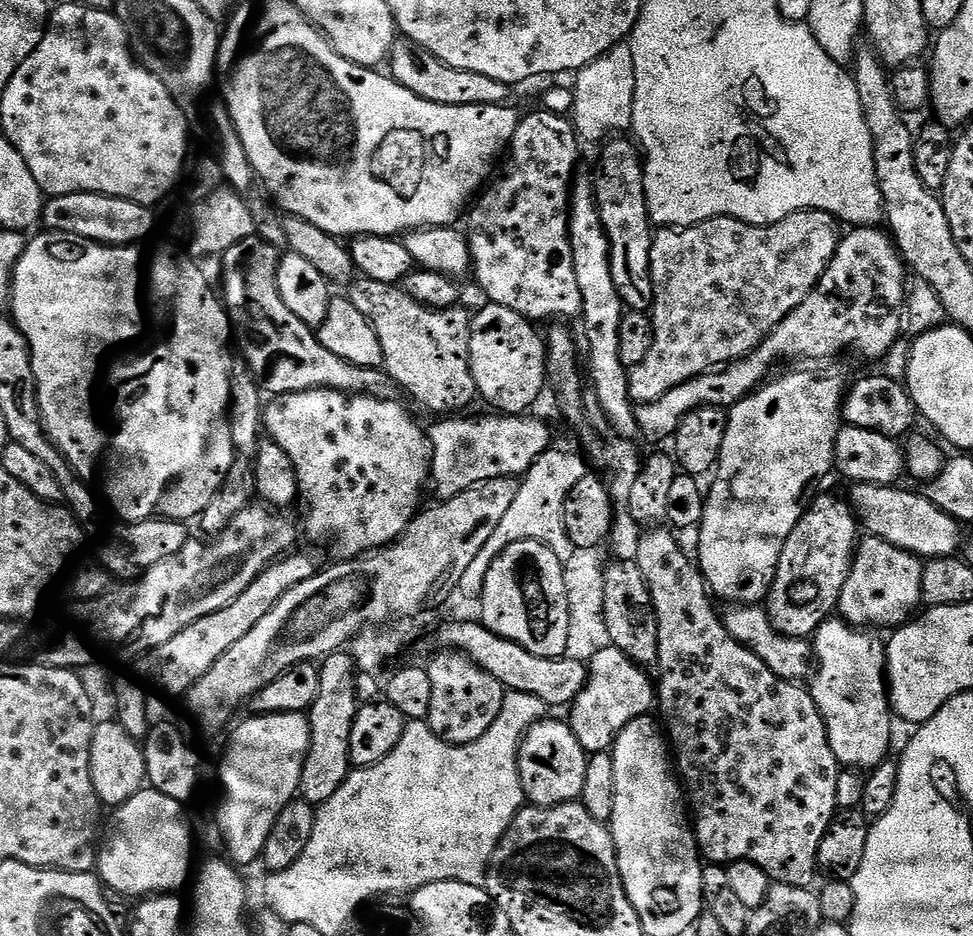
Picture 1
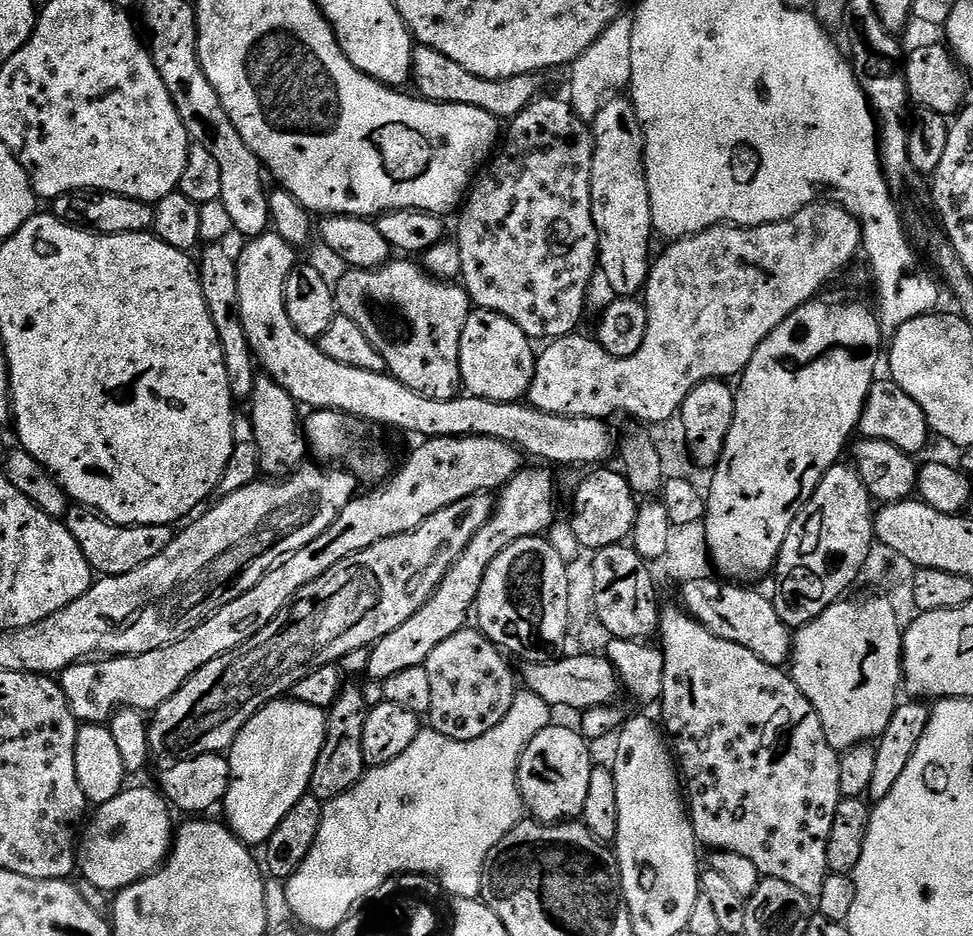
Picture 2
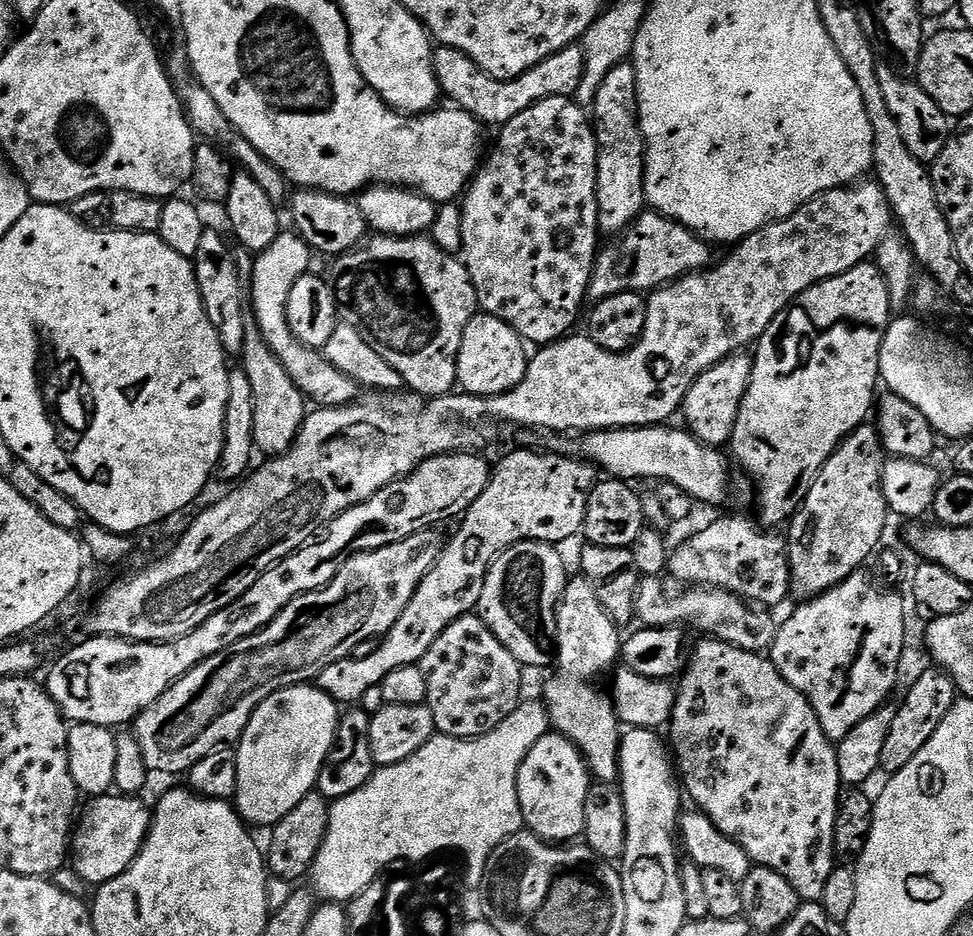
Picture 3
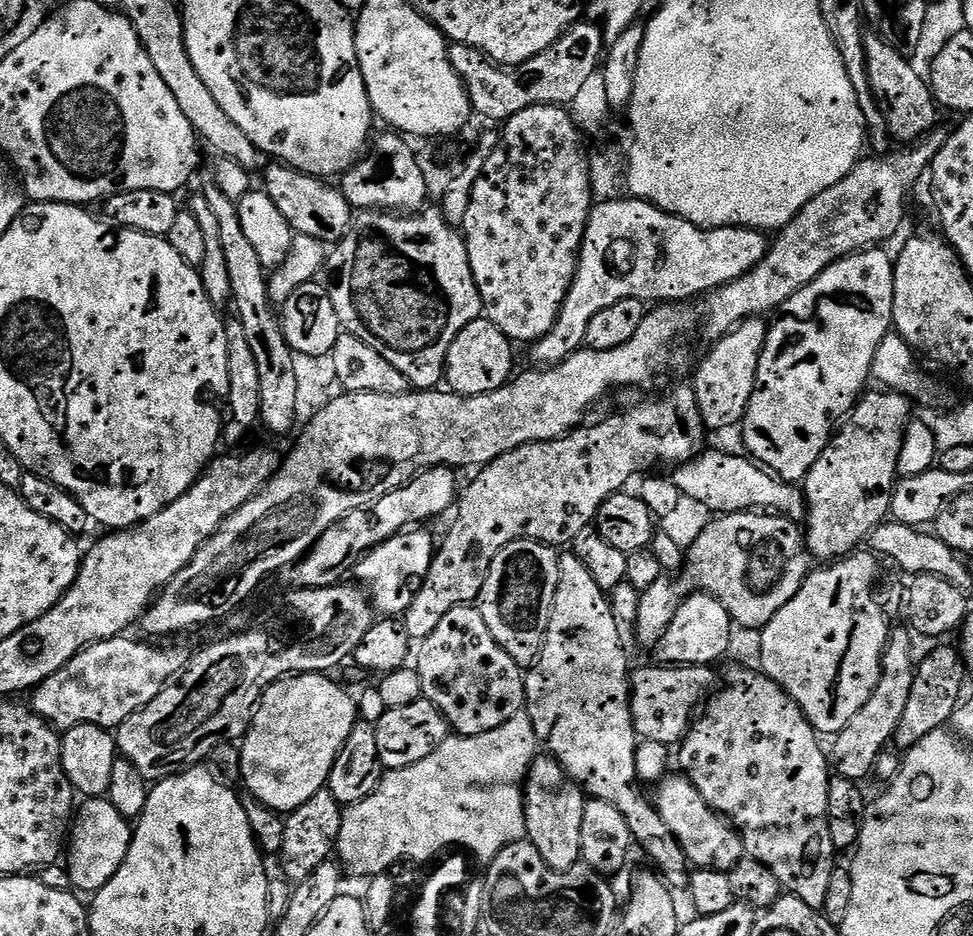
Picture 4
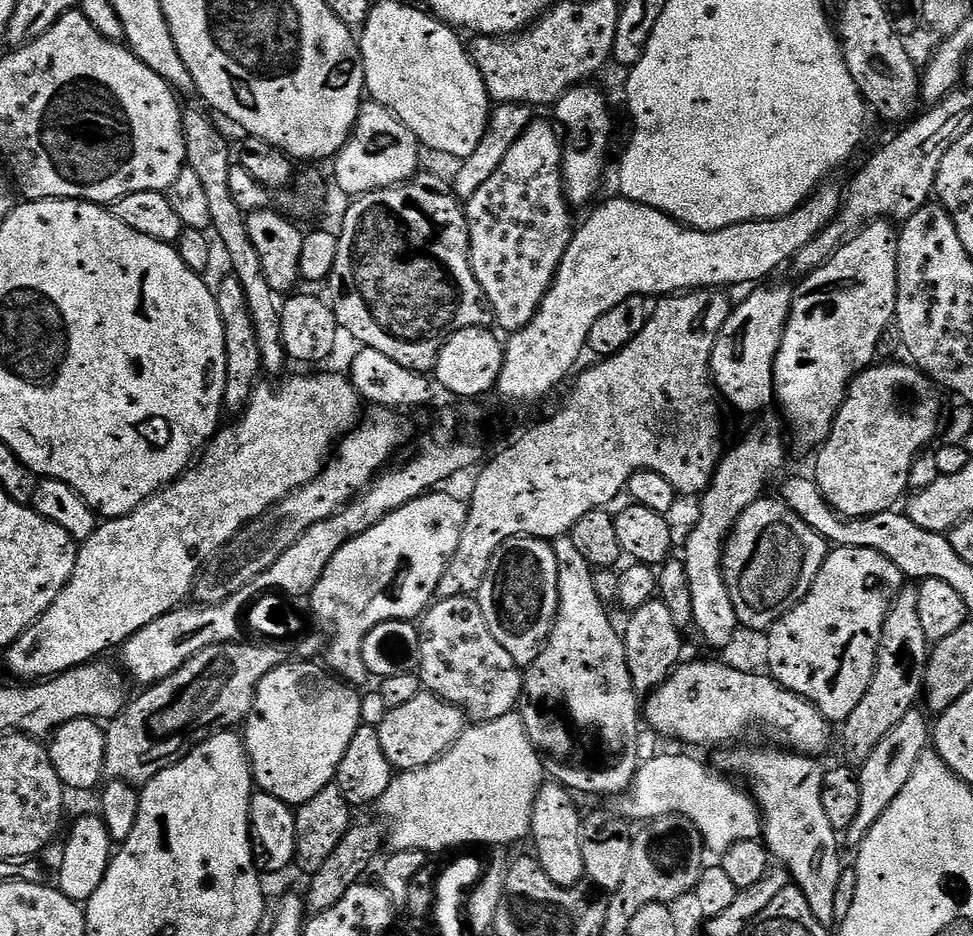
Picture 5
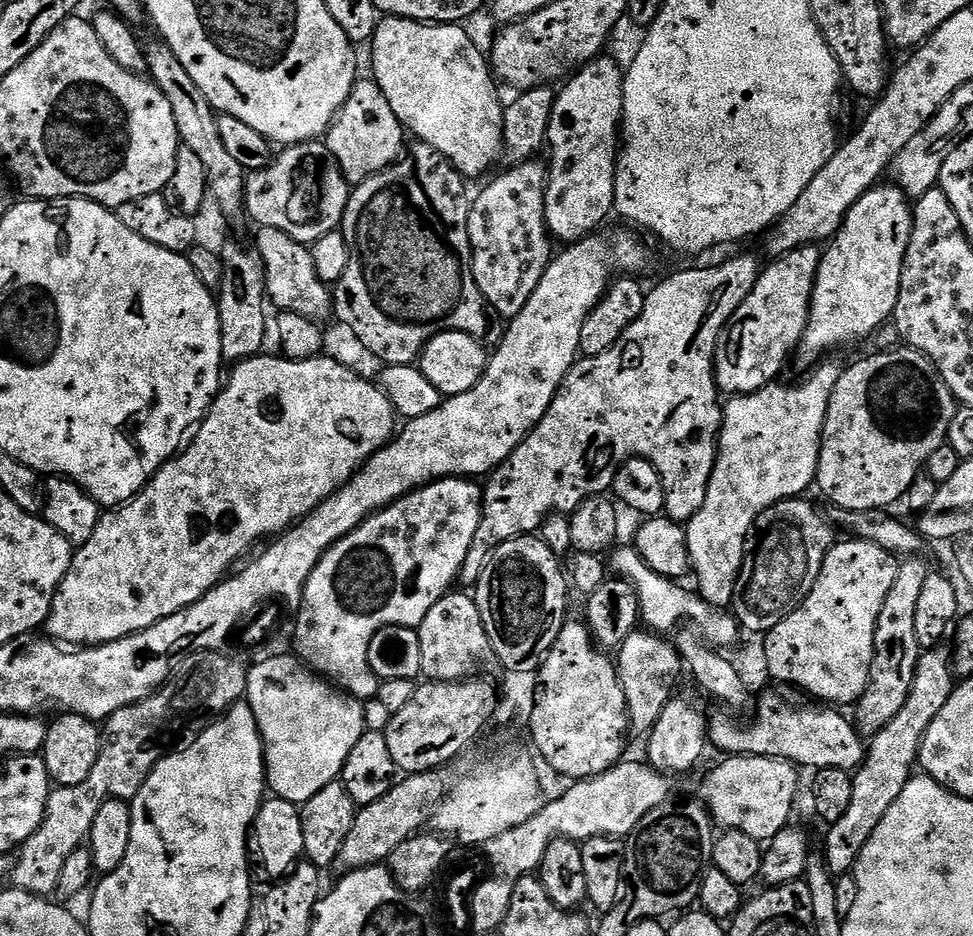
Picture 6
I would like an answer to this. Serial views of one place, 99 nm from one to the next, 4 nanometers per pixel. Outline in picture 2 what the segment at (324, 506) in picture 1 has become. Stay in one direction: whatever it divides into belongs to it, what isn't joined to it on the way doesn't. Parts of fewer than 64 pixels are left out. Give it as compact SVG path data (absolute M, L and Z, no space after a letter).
M312 410L307 413L302 427L311 455L313 457L316 455L317 461L339 462L356 477L357 481L364 483L365 480L366 483L372 484L368 486L379 485L393 475L391 454L384 449L382 441L375 440L368 433L370 428L365 421L357 420L355 416L346 416L343 412Z

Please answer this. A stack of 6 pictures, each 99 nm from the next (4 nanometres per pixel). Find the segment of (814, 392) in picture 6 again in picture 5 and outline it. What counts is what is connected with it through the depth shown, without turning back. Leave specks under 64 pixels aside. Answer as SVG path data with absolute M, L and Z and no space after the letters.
M779 419L764 420L761 424L756 424L748 432L748 437L741 442L737 448L732 448L723 453L719 466L716 467L716 477L712 484L699 497L700 517L696 520L696 525L692 528L692 533L688 536L688 541L684 544L684 554L682 561L685 564L686 578L692 587L693 596L693 622L695 631L700 631L700 636L712 648L723 650L731 638L734 637L738 627L736 611L732 596L728 592L728 584L724 581L724 546L728 542L728 535L732 533L732 528L738 522L738 518L748 509L755 500L761 499L764 487L779 474L784 468L784 463L788 460L788 452L784 449L784 436L780 433Z

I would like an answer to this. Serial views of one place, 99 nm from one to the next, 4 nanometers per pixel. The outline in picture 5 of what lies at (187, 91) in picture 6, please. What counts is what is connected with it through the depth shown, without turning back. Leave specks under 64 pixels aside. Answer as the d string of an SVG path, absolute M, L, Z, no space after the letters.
M185 107L180 117L186 142L186 164L198 174L199 181L202 182L207 195L212 228L218 232L226 245L227 263L232 263L231 275L236 276L238 282L242 282L242 290L246 290L246 306L250 306L250 318L254 318L258 350L264 363L263 371L280 372L284 364L286 365L280 317L282 296L273 290L270 282L266 282L266 274L262 271L262 258L258 258L258 250L254 250L254 242L250 242L248 217L230 194L230 170L234 166L233 149L228 149L228 140L216 129L215 122L211 120L213 117L203 107L200 108Z

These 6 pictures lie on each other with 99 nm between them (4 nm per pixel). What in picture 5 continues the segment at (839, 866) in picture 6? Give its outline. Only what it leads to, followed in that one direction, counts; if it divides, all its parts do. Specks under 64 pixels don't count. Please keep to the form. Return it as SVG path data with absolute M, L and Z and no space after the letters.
M919 707L912 708L906 718L902 718L902 722L898 722L898 726L894 726L894 730L890 730L890 734L886 734L886 738L882 738L878 746L874 746L870 758L866 758L866 762L859 765L858 779L862 798L858 805L858 814L846 833L846 839L852 846L862 843L874 822L878 822L878 818L886 814L890 802L894 802L894 798L902 794L902 786L910 782L910 774L914 774L914 766L918 766L918 758L922 758L922 754L929 751L930 720L928 724L929 717L920 711Z

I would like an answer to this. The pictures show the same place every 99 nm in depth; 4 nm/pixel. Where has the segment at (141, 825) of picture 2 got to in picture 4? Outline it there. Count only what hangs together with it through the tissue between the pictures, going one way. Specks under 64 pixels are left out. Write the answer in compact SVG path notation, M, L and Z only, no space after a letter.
M88 798L83 803L81 808L79 805L75 809L70 825L70 839L66 844L66 867L71 887L77 893L95 894L102 886L106 886L106 882L110 882L110 878L114 878L114 874L118 874L122 862L128 857L134 828L127 818L114 810L107 798Z

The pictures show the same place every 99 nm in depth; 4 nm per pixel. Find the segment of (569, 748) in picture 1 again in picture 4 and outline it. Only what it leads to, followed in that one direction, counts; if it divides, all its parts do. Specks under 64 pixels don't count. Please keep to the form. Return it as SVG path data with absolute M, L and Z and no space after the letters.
M548 754L537 755L528 767L524 789L524 817L526 818L527 839L542 854L548 868L570 870L581 863L582 810L586 793L579 784L572 783L564 767Z

